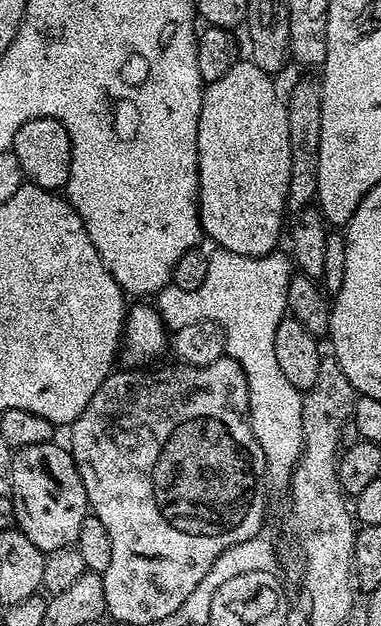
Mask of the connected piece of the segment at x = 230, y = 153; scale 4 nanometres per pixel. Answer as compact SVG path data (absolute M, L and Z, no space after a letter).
M239 61L228 71L219 77L219 81L208 84L203 97L202 109L199 111L199 133L198 133L198 216L201 218L201 230L206 236L214 239L216 246L222 251L231 253L243 253L243 257L259 257L269 255L278 250L280 241L283 239L283 228L287 223L287 208L285 198L287 197L287 185L291 181L291 137L287 133L287 103L277 92L274 76L268 75L259 65L251 61Z

